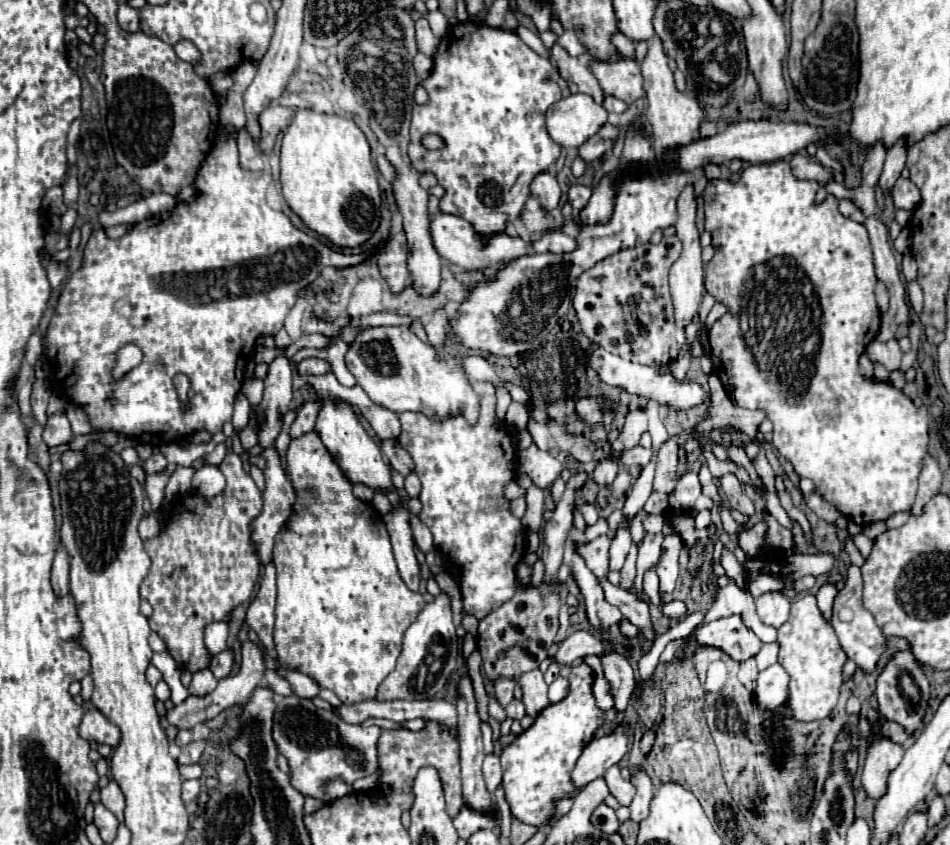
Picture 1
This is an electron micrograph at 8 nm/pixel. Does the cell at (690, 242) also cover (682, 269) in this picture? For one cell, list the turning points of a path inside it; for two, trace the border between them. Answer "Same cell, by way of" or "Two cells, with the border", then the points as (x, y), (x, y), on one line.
Same cell, by way of (690, 255)

